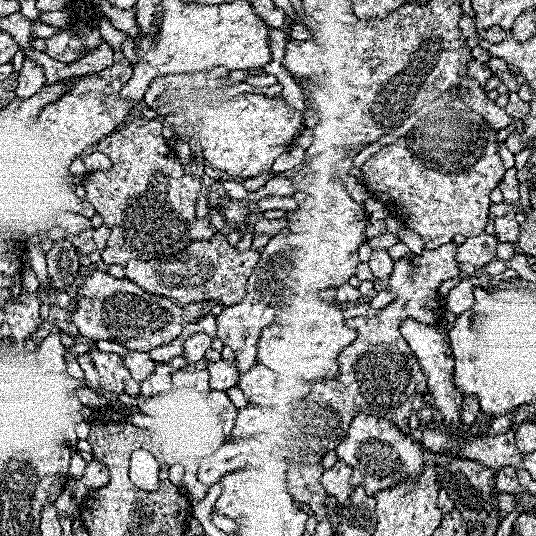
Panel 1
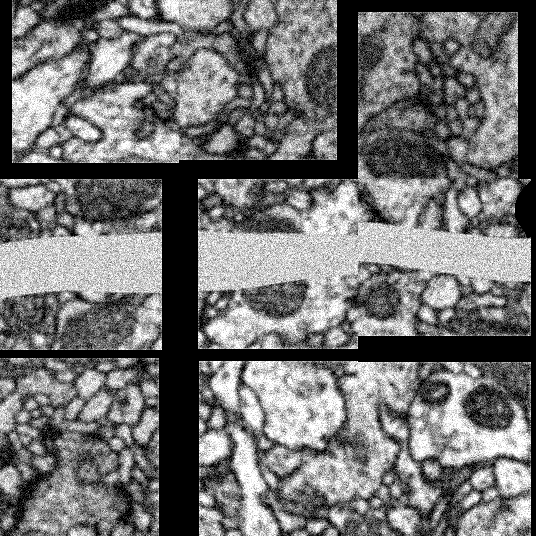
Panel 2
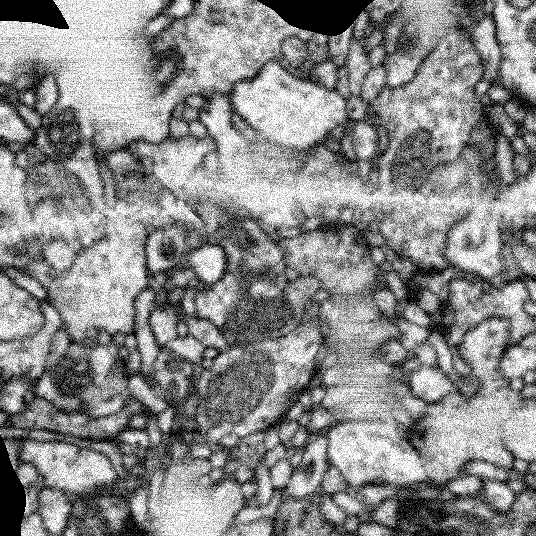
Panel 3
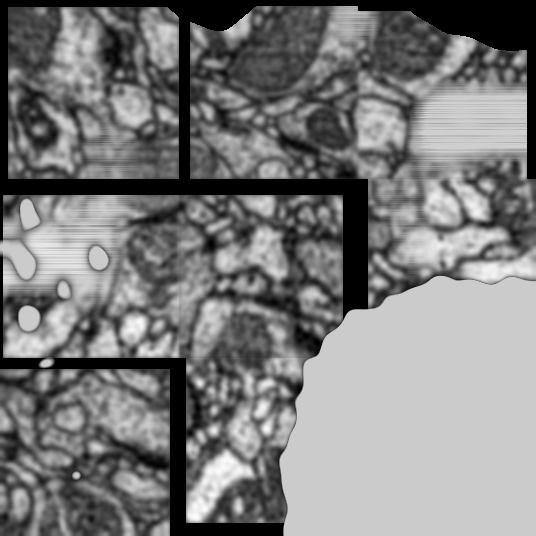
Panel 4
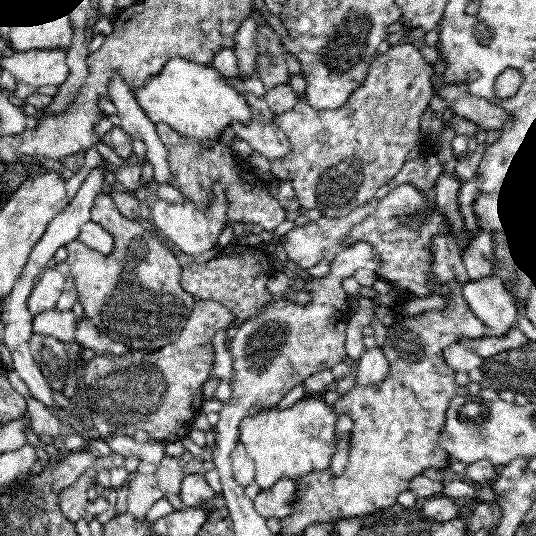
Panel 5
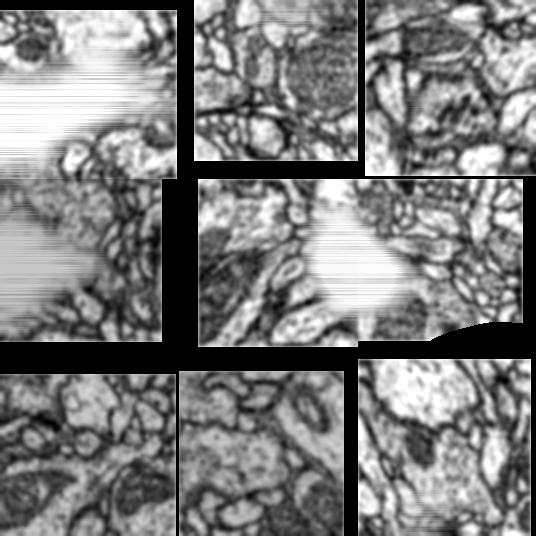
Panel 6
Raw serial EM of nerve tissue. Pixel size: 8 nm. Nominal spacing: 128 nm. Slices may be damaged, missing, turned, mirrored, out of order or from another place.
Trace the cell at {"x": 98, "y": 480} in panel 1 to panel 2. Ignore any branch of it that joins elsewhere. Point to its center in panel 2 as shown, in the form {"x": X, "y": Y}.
{"x": 46, "y": 464}

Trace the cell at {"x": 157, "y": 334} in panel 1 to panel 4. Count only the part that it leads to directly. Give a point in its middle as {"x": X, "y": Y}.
{"x": 242, "y": 354}

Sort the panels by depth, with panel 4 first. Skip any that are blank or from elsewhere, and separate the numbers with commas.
4, 6, 3, 5, 2, 1

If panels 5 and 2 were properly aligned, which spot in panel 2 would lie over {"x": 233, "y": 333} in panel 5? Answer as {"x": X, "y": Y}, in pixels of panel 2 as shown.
{"x": 239, "y": 224}

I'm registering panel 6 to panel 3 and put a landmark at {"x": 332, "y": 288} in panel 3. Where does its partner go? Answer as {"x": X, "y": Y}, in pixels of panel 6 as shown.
{"x": 51, "y": 206}

